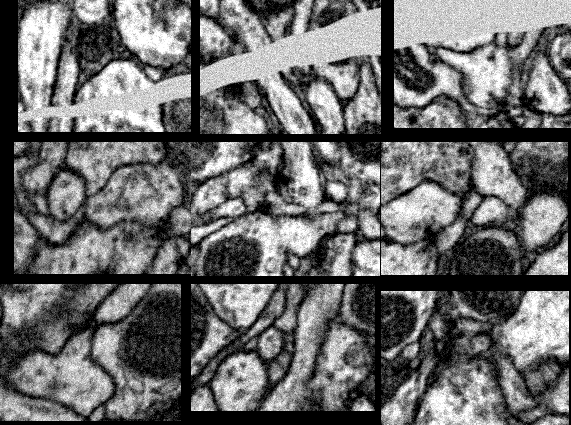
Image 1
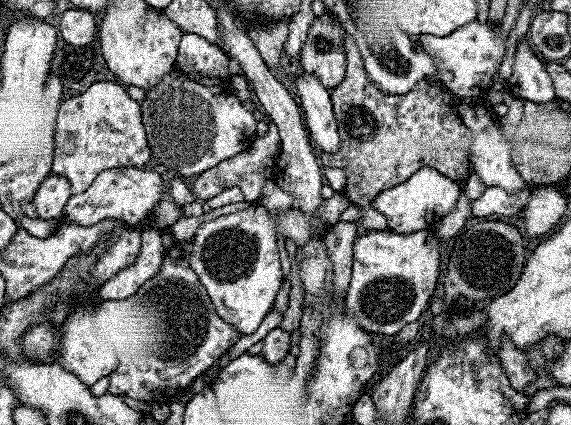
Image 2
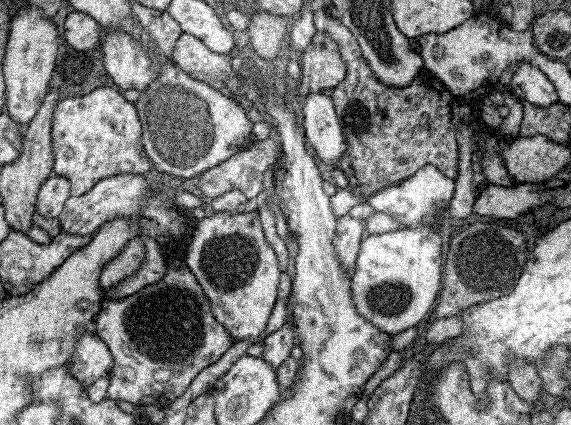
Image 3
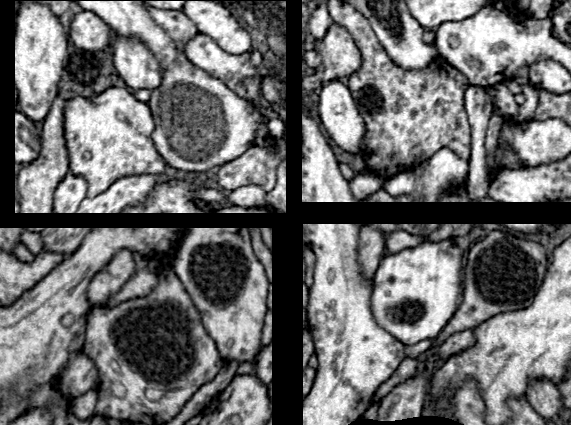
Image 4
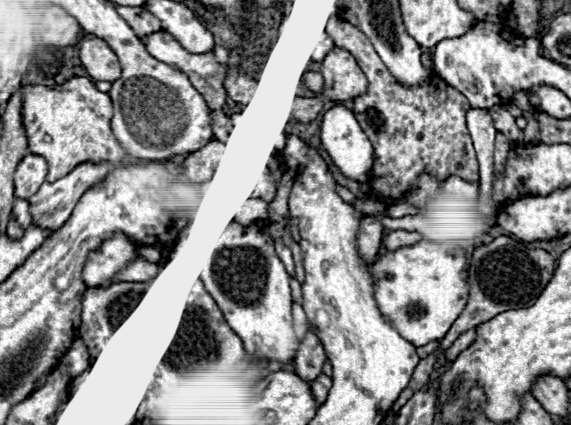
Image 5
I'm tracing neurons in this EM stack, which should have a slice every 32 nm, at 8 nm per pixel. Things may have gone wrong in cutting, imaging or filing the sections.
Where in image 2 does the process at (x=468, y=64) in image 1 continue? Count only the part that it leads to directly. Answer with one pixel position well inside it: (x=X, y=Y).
(x=466, y=61)

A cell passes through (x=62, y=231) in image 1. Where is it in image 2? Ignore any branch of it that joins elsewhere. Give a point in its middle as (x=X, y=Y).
(x=37, y=227)

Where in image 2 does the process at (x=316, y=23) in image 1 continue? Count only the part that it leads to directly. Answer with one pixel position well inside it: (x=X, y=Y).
(x=324, y=53)

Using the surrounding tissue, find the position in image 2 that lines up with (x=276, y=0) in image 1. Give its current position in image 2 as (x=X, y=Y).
(x=269, y=20)

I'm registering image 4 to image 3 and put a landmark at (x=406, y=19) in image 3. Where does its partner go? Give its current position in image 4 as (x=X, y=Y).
(x=422, y=7)

